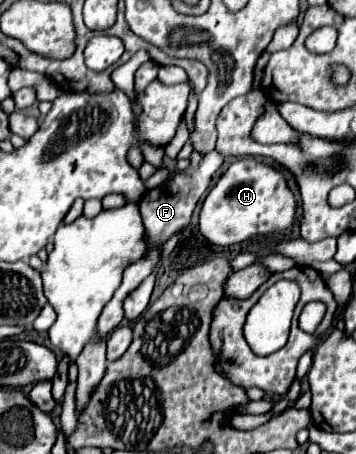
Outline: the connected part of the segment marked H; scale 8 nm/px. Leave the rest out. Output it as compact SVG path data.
M242 158L220 176L206 196L200 210L200 232L216 246L232 246L252 236L288 230L294 224L294 210L296 200L286 186L282 172L272 170L254 158Z

